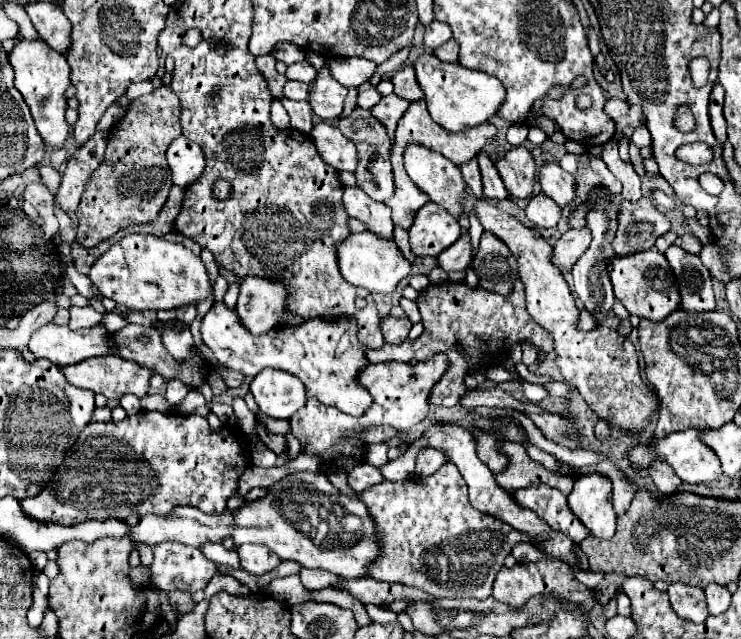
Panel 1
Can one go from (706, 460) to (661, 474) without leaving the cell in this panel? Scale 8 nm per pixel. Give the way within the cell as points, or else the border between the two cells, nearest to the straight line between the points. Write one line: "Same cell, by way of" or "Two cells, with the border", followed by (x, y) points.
Two cells, with the border (647, 469), (651, 466), (651, 460), (663, 460), (665, 464), (670, 464), (672, 466), (672, 469), (674, 469), (676, 475), (683, 482)

